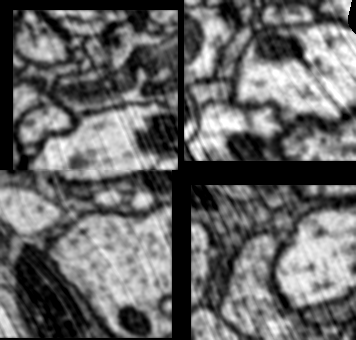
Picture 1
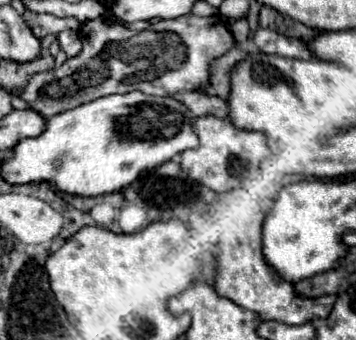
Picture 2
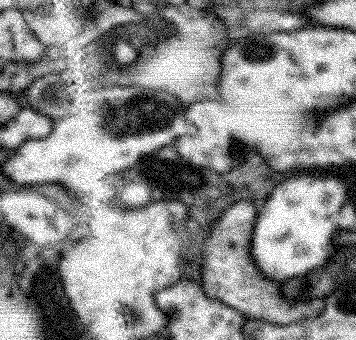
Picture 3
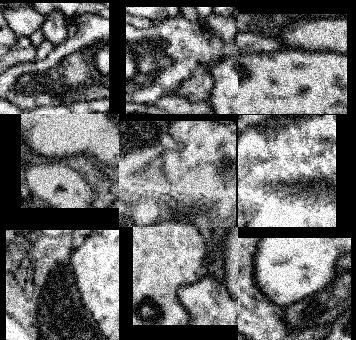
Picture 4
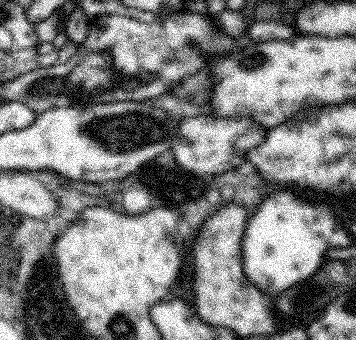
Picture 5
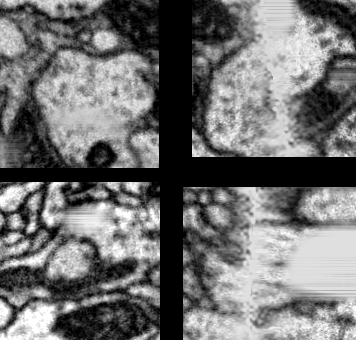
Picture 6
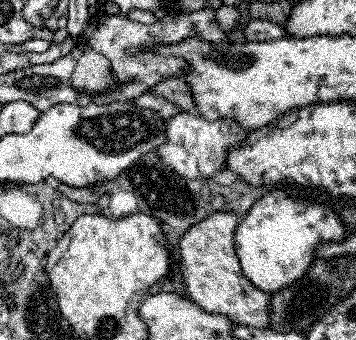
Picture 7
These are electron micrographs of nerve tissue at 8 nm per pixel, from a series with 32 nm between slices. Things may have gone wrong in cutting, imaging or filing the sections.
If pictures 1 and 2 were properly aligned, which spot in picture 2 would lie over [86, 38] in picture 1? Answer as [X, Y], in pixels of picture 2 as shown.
[62, 33]

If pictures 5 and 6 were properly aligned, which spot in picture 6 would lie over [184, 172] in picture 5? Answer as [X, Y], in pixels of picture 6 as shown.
[211, 4]

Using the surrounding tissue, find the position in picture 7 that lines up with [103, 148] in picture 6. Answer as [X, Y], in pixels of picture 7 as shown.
[112, 320]

